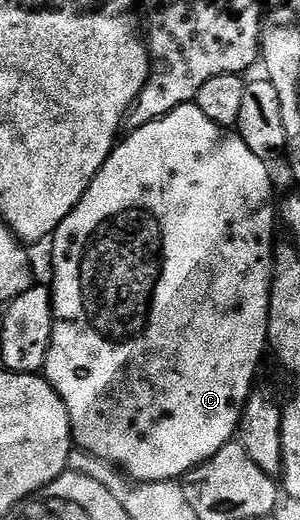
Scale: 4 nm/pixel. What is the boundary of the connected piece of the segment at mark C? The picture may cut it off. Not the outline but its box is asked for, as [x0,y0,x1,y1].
[43,103,275,484]

